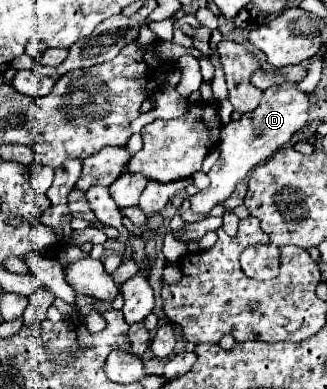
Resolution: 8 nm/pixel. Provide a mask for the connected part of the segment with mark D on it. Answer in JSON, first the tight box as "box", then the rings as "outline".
{"box":[190,81,310,215],"outline":[[[284,81],[282,85],[266,89],[262,103],[252,113],[244,113],[238,121],[230,121],[228,125],[224,125],[222,133],[220,133],[220,143],[218,143],[220,157],[208,173],[208,177],[212,181],[210,189],[200,191],[198,195],[190,197],[192,211],[202,213],[202,215],[210,213],[210,209],[214,205],[222,203],[224,199],[228,199],[232,195],[232,191],[240,179],[244,179],[256,165],[264,163],[278,149],[282,149],[282,145],[286,141],[290,141],[290,137],[306,125],[308,109],[310,109],[308,97],[310,97],[310,93],[300,91],[298,83]]]}

